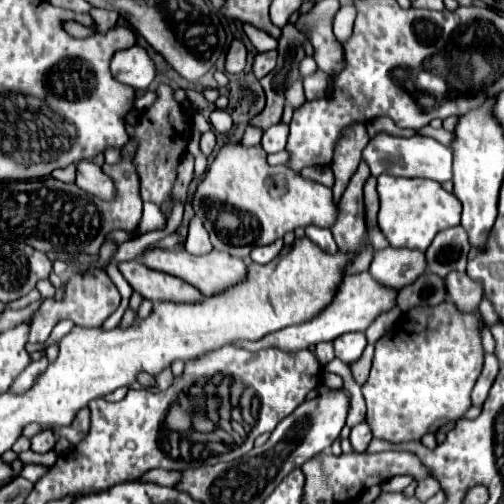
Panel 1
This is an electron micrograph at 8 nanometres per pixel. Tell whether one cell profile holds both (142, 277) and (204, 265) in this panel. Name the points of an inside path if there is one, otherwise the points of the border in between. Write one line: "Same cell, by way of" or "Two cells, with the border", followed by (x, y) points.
Two cells, with the border (139, 259), (148, 268), (177, 276), (184, 280), (184, 282), (188, 282), (188, 284), (197, 288), (203, 296)

